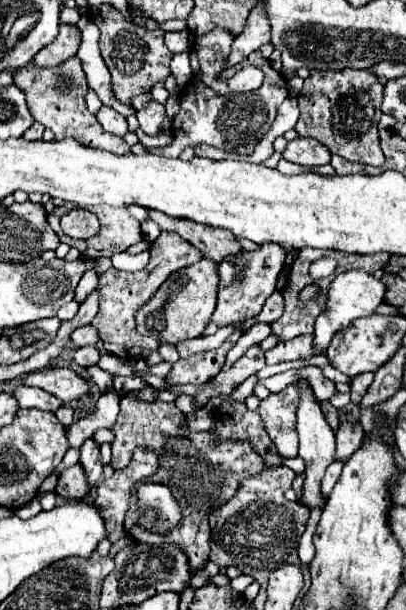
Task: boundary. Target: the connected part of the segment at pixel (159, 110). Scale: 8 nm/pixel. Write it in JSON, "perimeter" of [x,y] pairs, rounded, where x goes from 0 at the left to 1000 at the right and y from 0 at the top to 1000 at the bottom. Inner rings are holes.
{"perimeter":[[[372,162],[362,175],[352,175],[352,179],[337,182],[337,195],[342,195],[342,208],[362,221],[387,221],[387,218],[397,218],[392,205],[406,195],[406,175],[397,169],[387,169],[382,162]]]}

